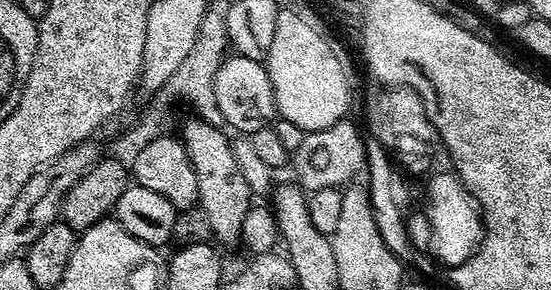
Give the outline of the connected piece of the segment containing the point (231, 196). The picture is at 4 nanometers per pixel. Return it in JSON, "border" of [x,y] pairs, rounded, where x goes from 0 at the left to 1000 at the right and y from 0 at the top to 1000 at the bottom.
{"border":[[[348,414],[325,452],[325,476],[336,497],[347,576],[354,576],[354,617],[361,617],[361,717],[376,741],[376,769],[383,769],[385,828],[396,848],[428,848],[437,828],[441,755],[456,703],[448,617],[441,617],[441,590],[434,590],[434,562],[426,562],[417,476],[408,476],[407,455],[381,424]]]}

